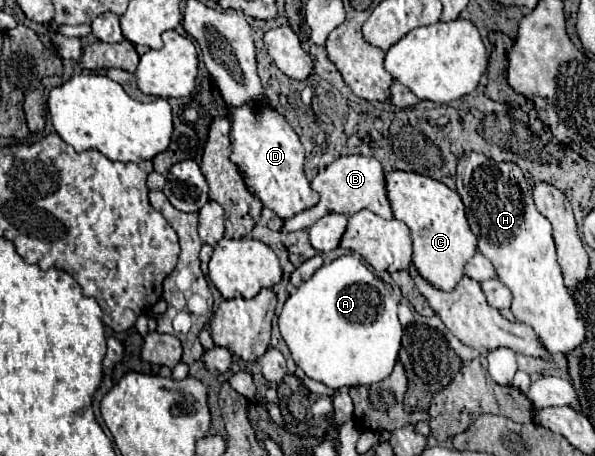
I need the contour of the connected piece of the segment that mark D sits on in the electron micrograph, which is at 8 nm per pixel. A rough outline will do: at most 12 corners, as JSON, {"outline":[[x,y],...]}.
{"outline":[[271,106],[231,108],[231,160],[283,220],[319,202]]}

